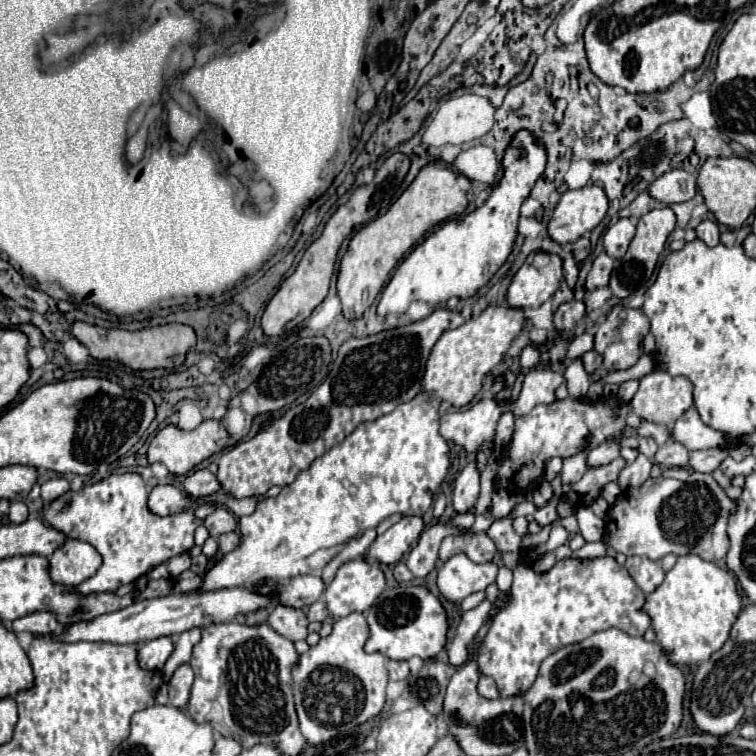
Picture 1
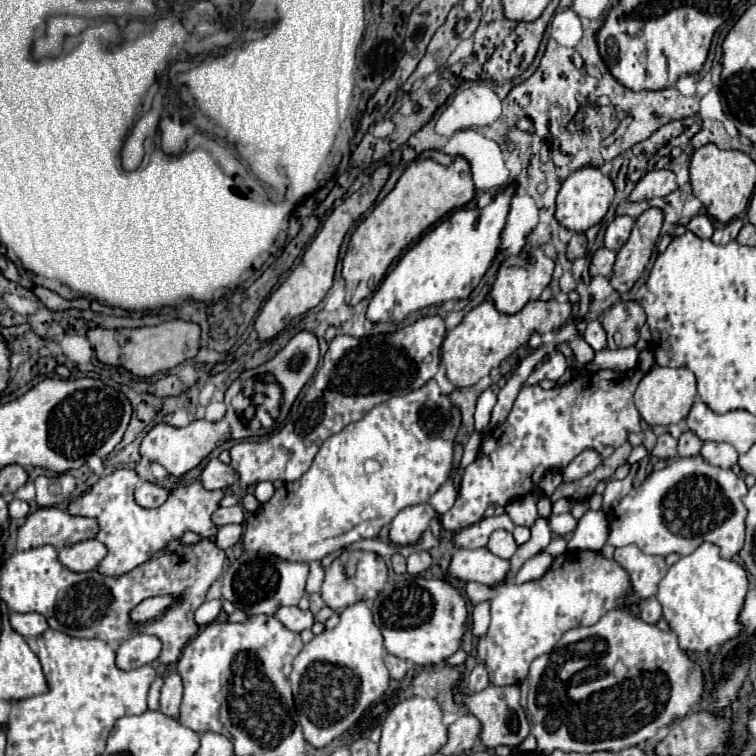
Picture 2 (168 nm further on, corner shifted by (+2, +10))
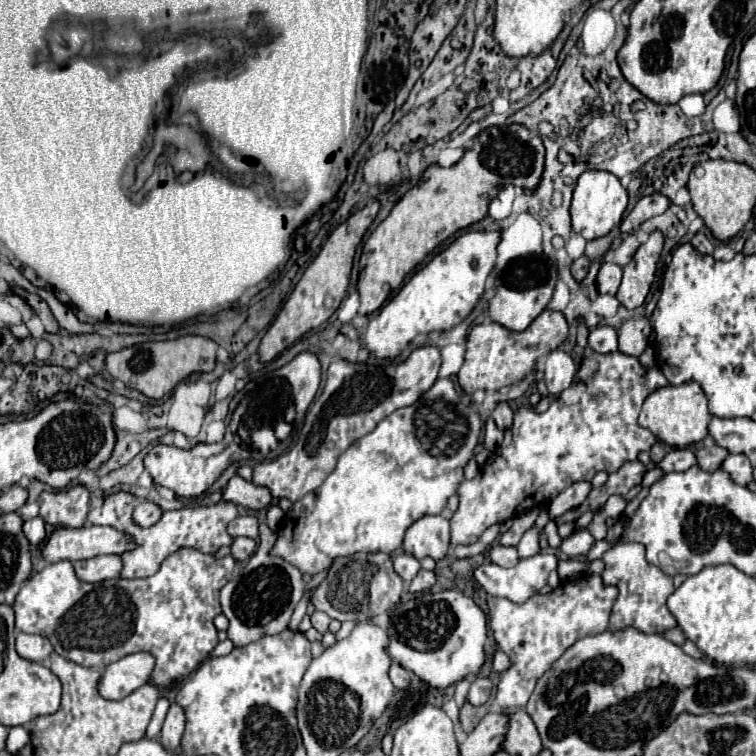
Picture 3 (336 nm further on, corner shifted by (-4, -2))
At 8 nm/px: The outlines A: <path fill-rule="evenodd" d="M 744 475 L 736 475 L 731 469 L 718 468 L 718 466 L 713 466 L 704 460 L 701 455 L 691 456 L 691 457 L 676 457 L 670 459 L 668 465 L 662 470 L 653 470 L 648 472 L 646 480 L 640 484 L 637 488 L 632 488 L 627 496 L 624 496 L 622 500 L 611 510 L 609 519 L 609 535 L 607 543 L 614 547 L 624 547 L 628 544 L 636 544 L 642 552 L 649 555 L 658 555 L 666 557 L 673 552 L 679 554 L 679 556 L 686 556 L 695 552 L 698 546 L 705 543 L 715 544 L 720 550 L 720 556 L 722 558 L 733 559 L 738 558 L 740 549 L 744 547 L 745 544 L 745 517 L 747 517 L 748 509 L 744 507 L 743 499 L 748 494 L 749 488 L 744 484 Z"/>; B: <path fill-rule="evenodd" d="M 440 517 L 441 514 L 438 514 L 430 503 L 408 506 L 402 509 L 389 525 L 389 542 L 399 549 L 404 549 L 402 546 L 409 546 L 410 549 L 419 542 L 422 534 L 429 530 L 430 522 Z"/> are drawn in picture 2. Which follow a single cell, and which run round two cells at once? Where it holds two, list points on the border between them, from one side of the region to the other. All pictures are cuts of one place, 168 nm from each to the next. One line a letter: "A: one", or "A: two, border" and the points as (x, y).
A: one
B: one

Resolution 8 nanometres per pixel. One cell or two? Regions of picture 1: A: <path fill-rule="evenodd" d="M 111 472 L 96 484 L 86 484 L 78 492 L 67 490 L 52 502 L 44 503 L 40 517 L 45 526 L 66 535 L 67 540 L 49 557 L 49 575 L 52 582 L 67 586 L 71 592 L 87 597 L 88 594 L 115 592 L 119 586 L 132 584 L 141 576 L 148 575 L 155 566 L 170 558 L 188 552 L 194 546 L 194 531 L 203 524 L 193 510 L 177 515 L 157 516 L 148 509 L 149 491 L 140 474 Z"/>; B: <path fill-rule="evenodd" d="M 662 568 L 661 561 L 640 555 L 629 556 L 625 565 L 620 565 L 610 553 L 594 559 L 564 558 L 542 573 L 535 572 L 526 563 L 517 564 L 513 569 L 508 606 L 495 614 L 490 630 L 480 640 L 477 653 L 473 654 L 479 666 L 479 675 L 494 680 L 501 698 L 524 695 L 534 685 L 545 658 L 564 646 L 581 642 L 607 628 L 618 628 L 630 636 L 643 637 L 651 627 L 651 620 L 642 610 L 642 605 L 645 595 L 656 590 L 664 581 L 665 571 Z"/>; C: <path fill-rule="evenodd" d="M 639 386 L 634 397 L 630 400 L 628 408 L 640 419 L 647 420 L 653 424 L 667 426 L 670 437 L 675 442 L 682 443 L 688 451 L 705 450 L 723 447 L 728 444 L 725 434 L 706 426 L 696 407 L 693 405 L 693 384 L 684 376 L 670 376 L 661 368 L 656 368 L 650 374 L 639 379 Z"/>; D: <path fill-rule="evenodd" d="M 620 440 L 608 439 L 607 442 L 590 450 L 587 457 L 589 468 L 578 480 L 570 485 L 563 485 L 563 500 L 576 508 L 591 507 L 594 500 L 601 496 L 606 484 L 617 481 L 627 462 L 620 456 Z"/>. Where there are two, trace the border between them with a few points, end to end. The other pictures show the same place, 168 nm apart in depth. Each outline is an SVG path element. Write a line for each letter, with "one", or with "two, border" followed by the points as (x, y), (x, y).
A: two, border (67, 539), (87, 541), (101, 557), (101, 564), (97, 570), (70, 589)
B: two, border (625, 565), (624, 567), (633, 581), (645, 594)
C: two, border (693, 405), (680, 417), (670, 429)
D: two, border (620, 457), (618, 456), (602, 465), (591, 465), (589, 467)

